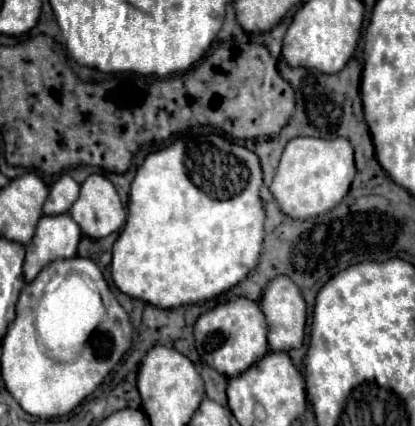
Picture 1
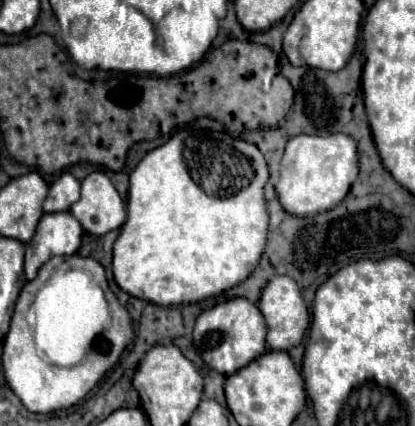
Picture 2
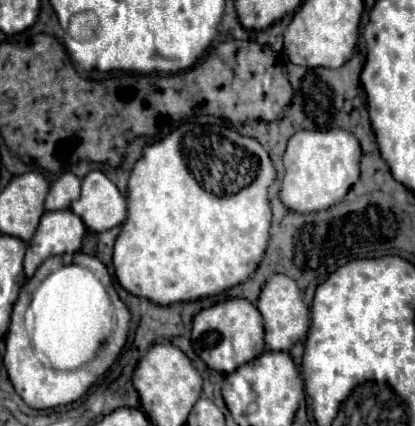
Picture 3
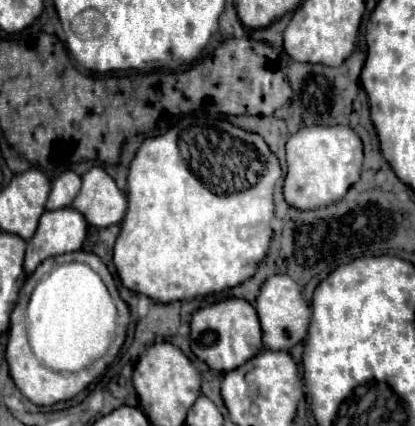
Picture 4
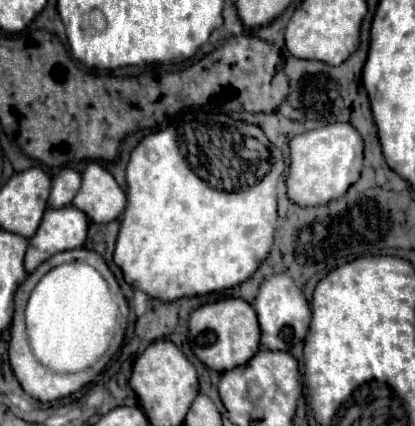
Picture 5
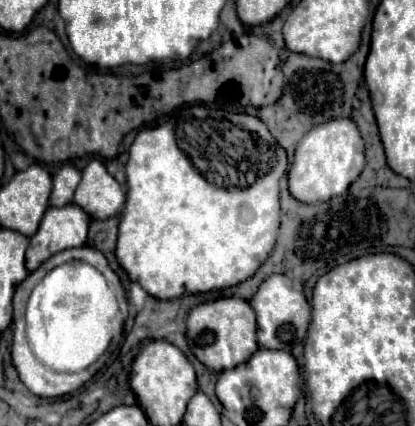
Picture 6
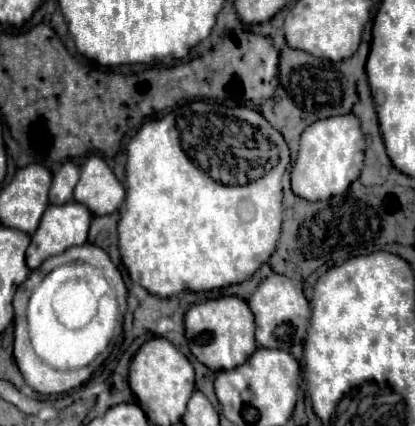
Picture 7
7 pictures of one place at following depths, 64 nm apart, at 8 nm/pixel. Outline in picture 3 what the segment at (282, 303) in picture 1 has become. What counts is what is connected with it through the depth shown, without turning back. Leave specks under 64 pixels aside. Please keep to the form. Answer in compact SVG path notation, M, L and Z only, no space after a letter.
M274 274L264 284L256 306L264 318L264 340L266 340L268 350L288 352L300 338L306 336L308 326L310 326L310 310L302 300L302 290L286 274Z

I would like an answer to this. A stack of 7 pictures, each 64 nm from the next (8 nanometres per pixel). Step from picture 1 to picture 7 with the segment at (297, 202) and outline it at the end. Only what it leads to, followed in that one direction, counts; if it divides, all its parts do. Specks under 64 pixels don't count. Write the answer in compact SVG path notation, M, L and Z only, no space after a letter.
M354 114L330 116L310 124L300 136L298 158L292 166L292 190L296 196L316 202L336 194L344 194L360 176L364 162L364 134L360 120Z

